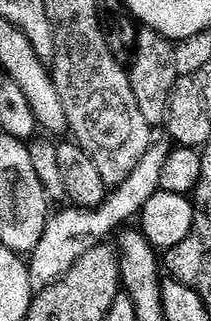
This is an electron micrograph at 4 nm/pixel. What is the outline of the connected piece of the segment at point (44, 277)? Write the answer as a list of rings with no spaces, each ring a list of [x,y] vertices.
[[[167,140],[164,141],[153,142],[128,179],[119,182],[107,194],[106,201],[96,209],[66,207],[64,211],[57,210],[47,220],[44,235],[41,236],[40,243],[28,259],[27,269],[31,290],[39,293],[48,286],[54,285],[60,278],[65,277],[67,271],[92,247],[103,244],[103,241],[109,238],[106,236],[117,227],[123,228],[128,223],[126,221],[132,217],[137,218],[141,214],[144,204],[148,203],[152,195],[159,192],[160,174],[172,150],[171,144]]]

